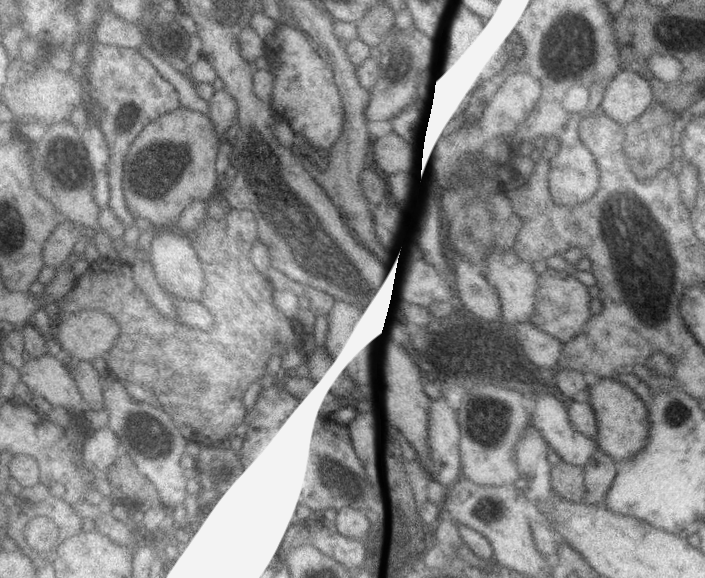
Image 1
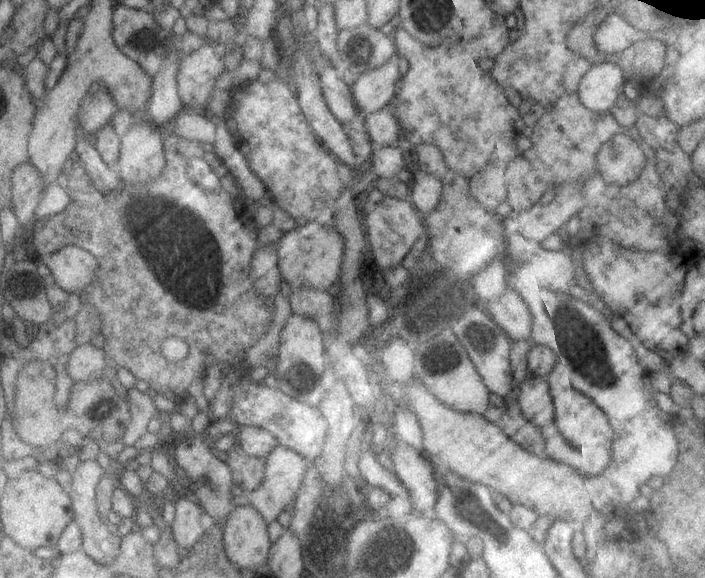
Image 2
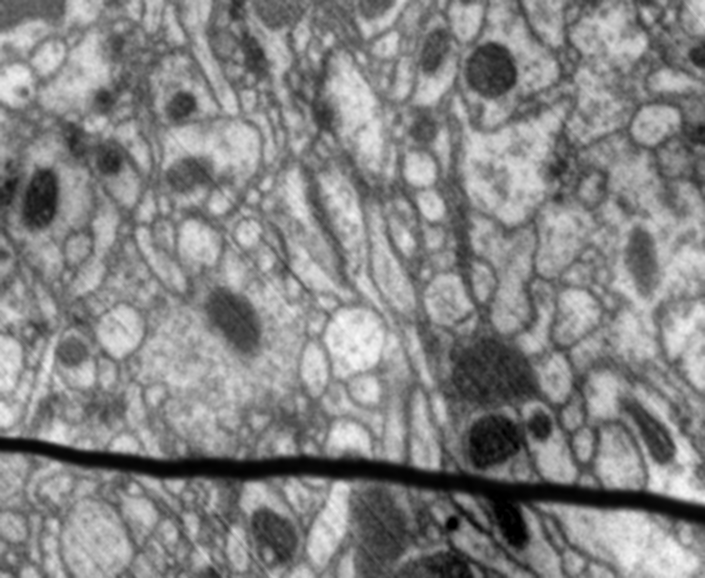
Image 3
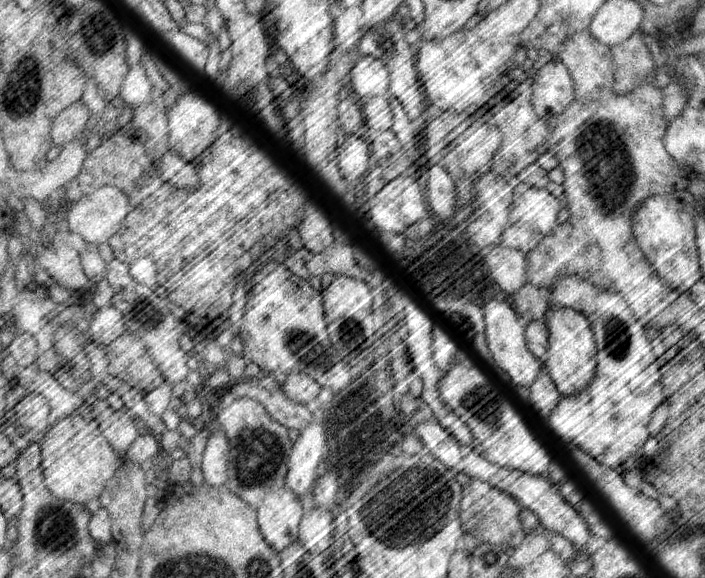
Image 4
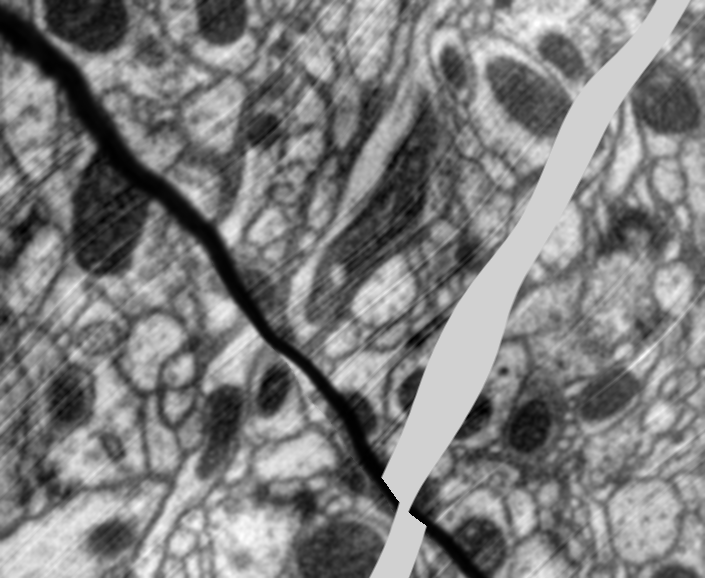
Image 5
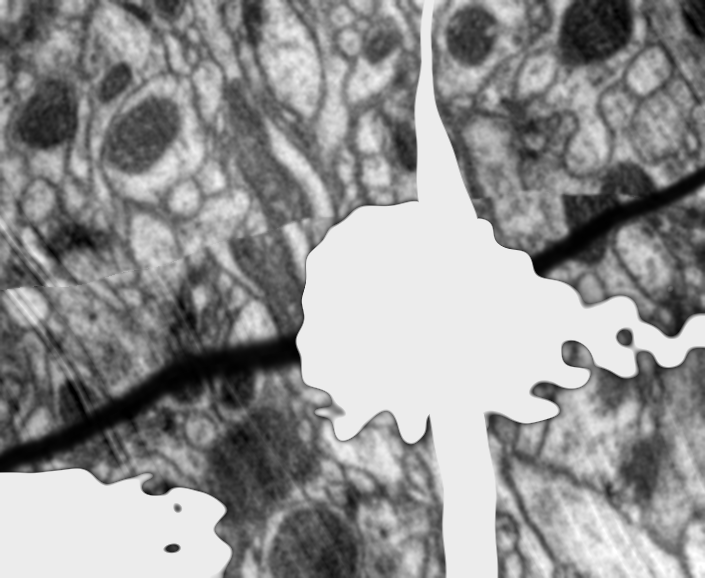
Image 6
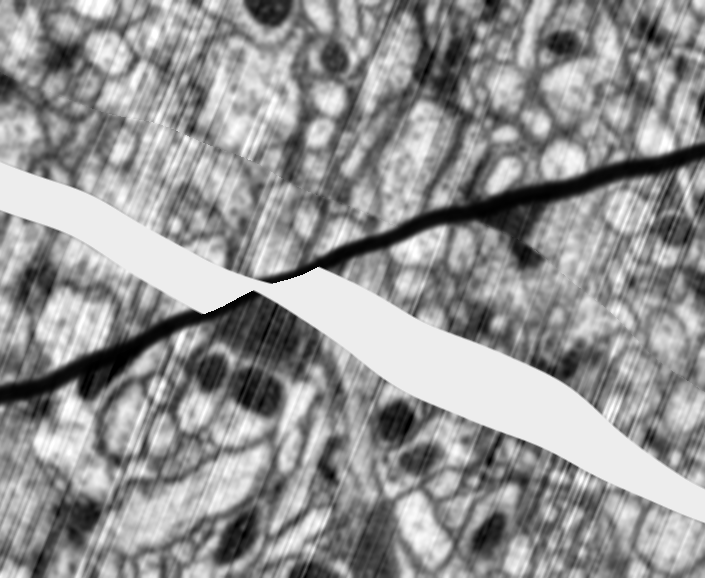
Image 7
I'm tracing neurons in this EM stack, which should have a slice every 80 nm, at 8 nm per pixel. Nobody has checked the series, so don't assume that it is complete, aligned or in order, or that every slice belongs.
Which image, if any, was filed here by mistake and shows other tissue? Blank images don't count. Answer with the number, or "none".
none

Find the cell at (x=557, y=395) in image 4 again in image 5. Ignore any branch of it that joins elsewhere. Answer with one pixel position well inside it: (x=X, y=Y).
(x=165, y=456)

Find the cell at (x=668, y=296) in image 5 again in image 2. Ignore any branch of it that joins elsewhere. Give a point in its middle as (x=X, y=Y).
(x=73, y=268)

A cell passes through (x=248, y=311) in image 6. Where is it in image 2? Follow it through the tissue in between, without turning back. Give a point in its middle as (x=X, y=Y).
(x=311, y=258)

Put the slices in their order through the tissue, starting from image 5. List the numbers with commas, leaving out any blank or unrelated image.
5, 6, 1, 4, 3, 7, 2

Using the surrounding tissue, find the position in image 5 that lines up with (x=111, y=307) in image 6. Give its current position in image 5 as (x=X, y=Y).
(x=574, y=285)

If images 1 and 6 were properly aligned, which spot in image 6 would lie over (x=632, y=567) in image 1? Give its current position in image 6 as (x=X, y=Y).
(x=558, y=521)

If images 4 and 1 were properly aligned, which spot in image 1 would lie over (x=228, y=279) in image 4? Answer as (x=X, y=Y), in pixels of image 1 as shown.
(x=237, y=407)

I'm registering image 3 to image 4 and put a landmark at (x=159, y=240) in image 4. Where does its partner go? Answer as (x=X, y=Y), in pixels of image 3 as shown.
(x=170, y=365)

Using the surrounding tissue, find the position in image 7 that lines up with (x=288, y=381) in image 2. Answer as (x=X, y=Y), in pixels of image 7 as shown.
(x=409, y=422)

